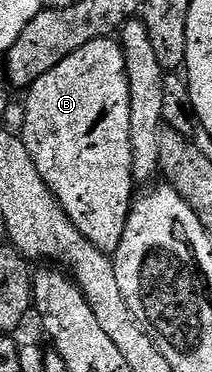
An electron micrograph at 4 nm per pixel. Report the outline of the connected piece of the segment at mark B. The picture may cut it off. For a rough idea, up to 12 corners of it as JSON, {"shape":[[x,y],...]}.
{"shape":[[114,37],[40,75],[20,136],[113,255],[136,197]]}

